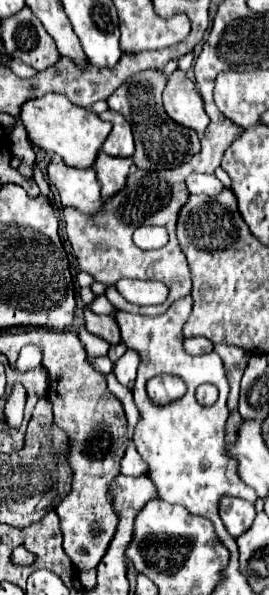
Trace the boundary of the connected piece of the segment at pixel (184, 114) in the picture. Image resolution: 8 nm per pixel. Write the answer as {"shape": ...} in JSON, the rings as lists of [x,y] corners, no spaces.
{"shape":[[[177,70],[169,76],[163,92],[163,106],[169,118],[177,124],[195,130],[197,134],[205,132],[209,116],[203,110],[203,100],[195,90],[195,84],[185,76],[185,72]]]}

